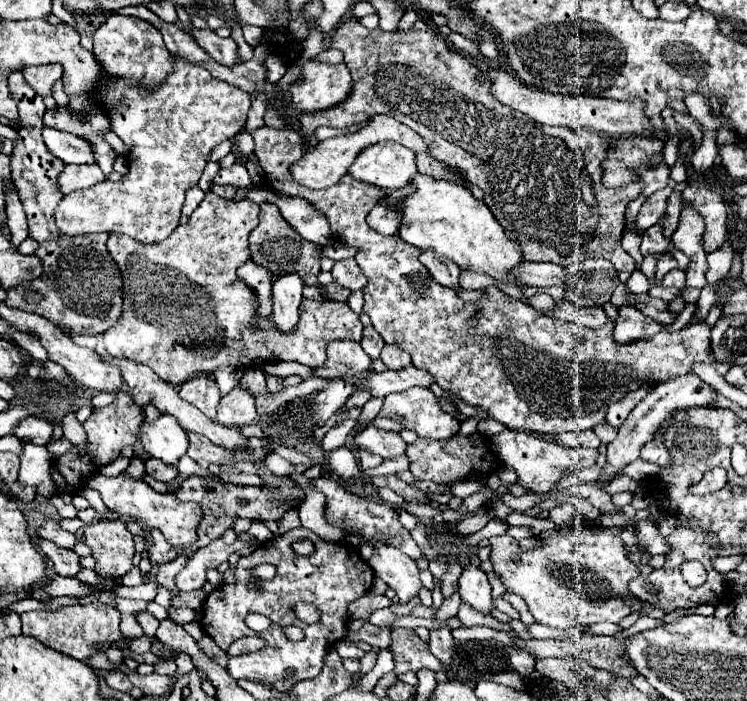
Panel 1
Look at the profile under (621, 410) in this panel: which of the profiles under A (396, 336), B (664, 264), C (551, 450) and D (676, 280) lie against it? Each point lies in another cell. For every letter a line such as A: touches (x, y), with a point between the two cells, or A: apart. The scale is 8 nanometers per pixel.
A: touches (624, 398)
B: apart
C: apart
D: apart

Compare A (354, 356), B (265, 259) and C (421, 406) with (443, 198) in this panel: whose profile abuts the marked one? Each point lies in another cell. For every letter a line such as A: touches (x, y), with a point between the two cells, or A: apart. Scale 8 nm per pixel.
A: apart
B: apart
C: apart

